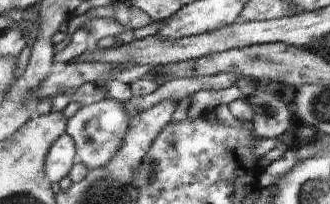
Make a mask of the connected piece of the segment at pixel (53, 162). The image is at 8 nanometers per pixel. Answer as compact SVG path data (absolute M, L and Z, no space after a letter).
M66 132L51 146L45 161L45 178L50 183L57 184L68 176L74 160L76 159L76 148L73 139Z

